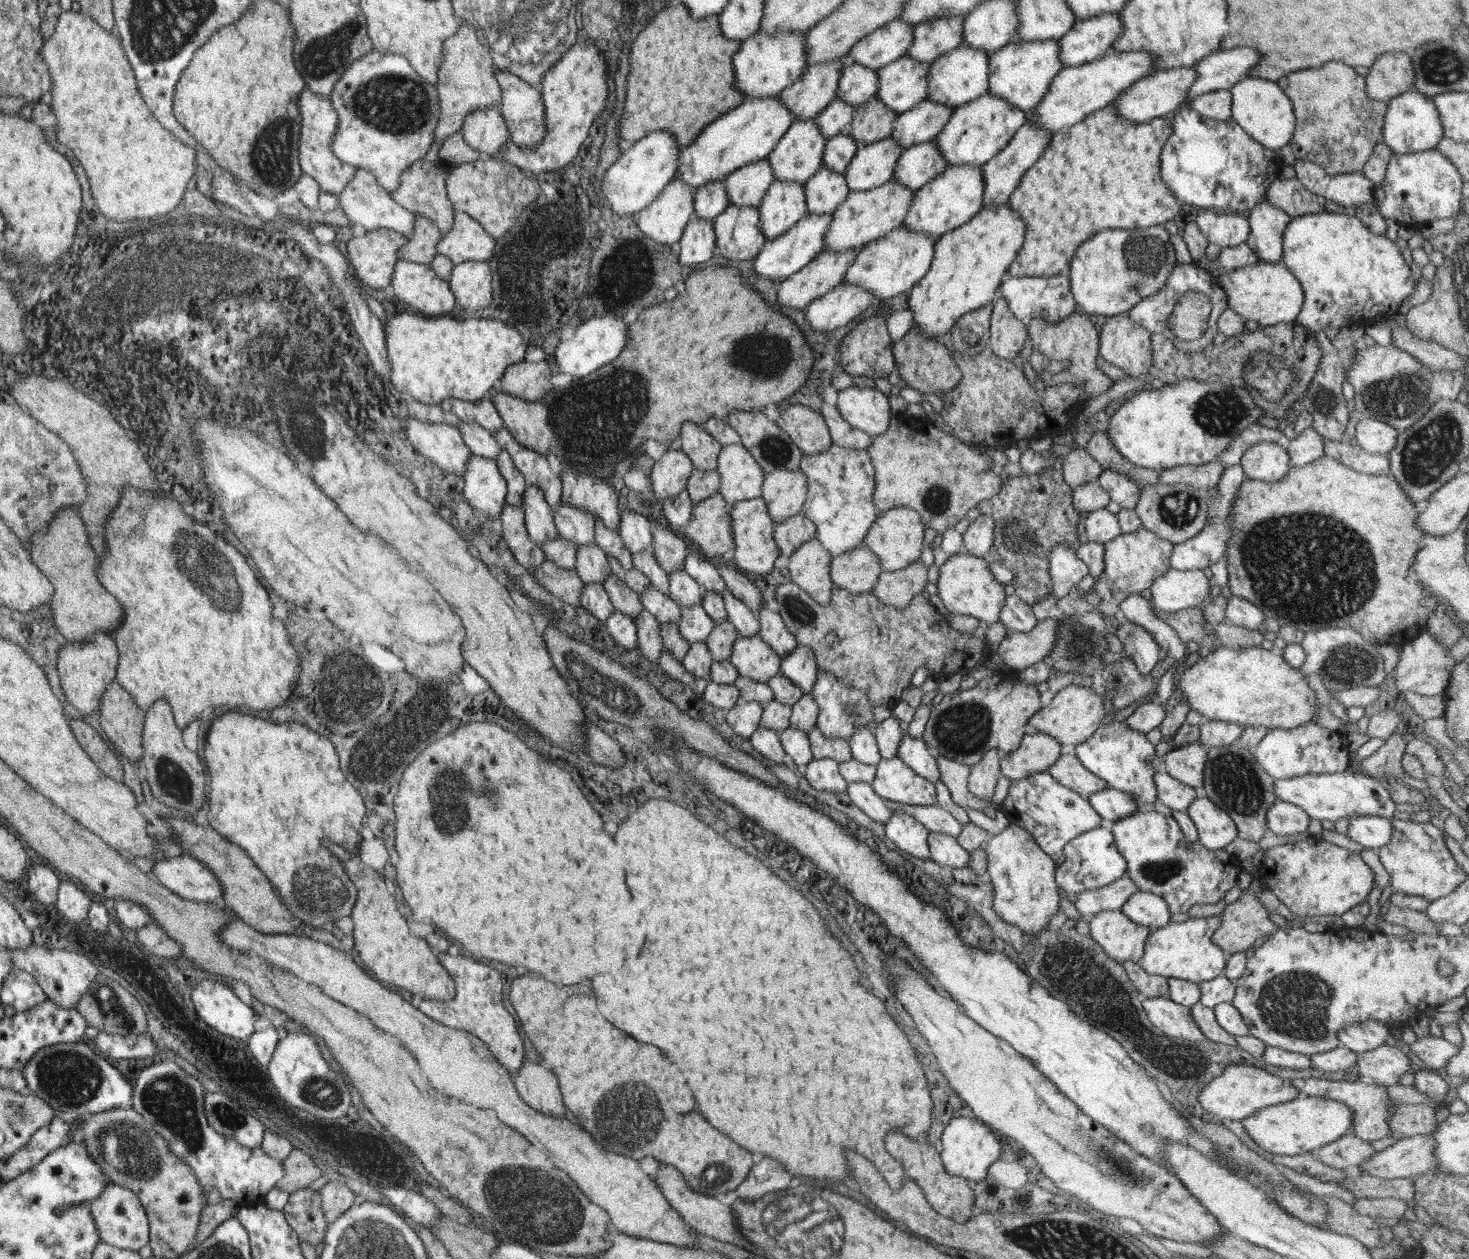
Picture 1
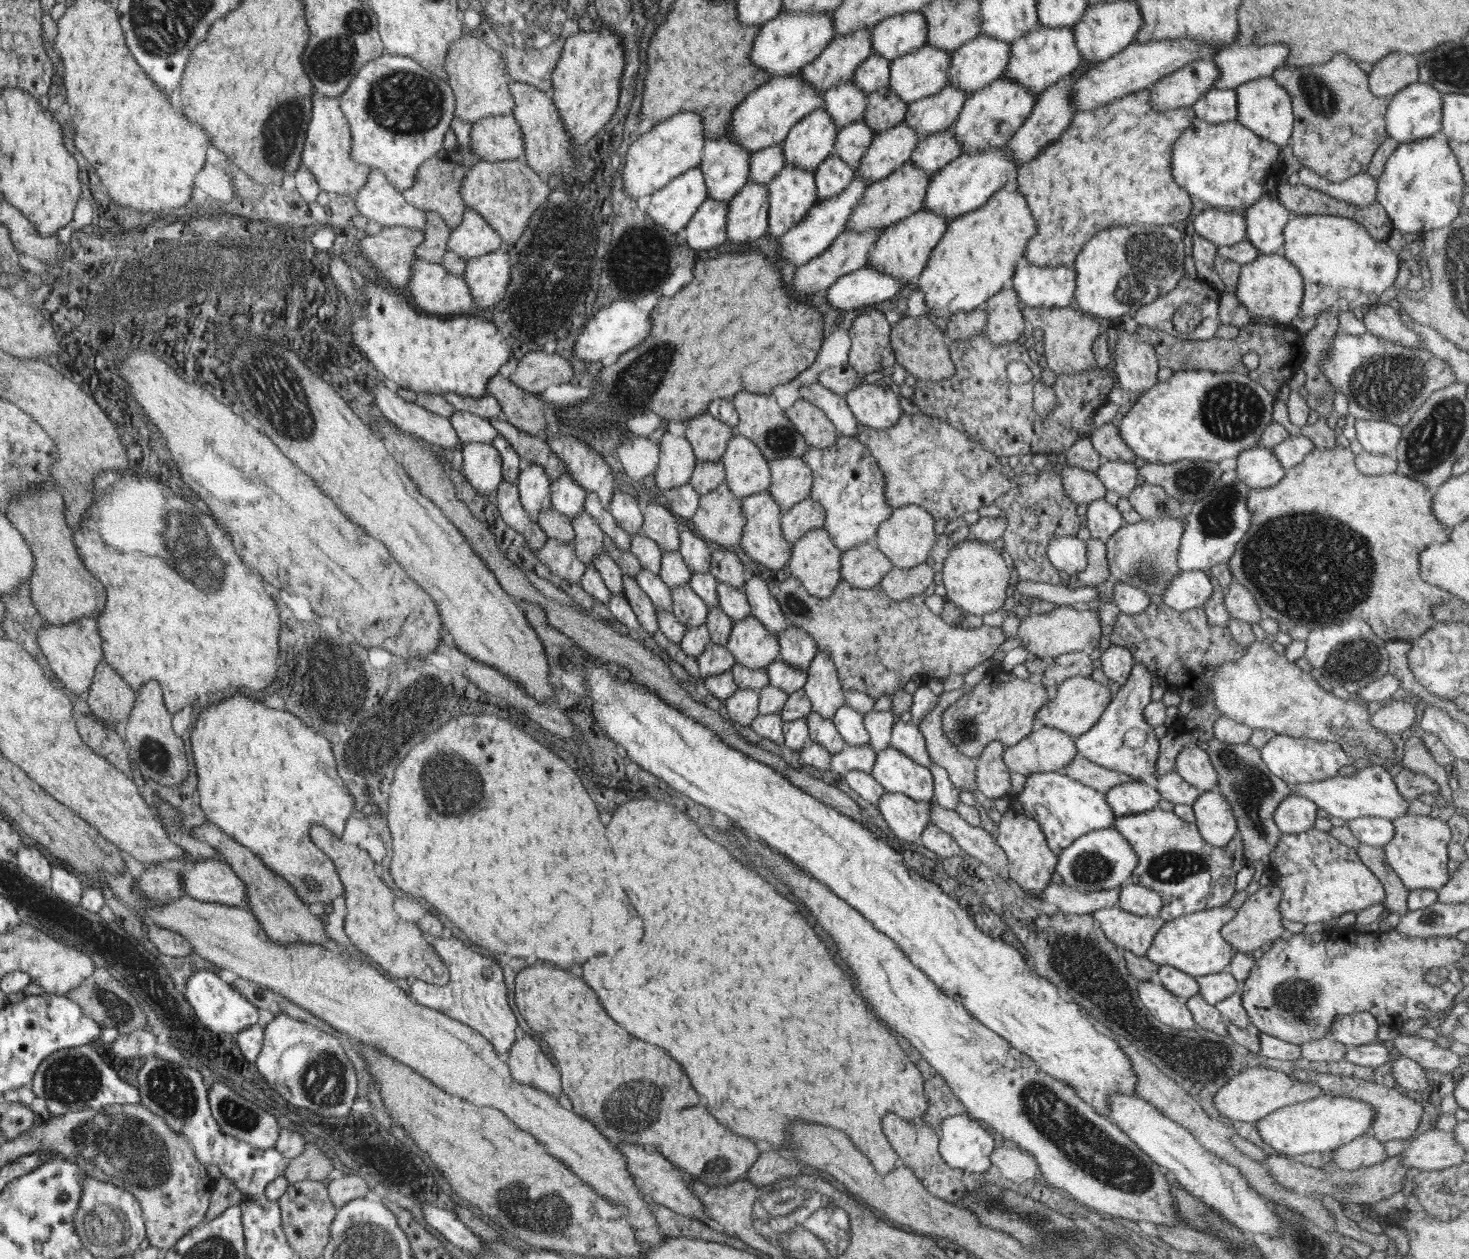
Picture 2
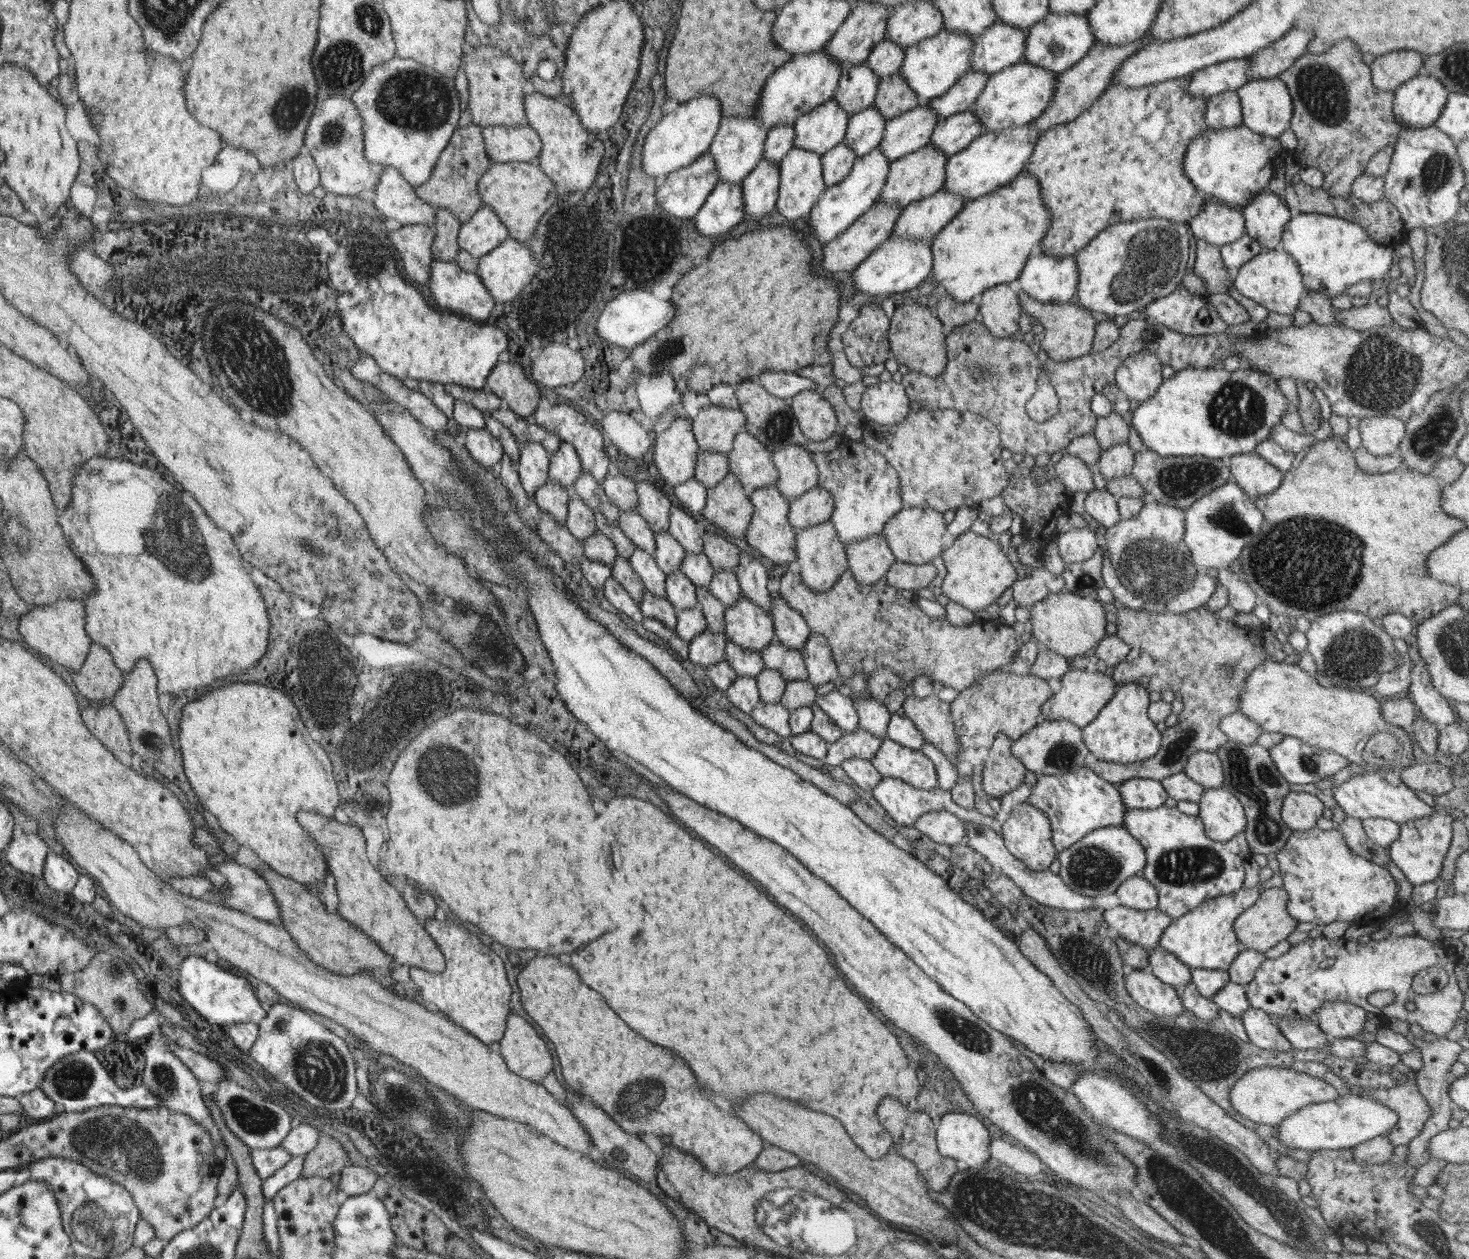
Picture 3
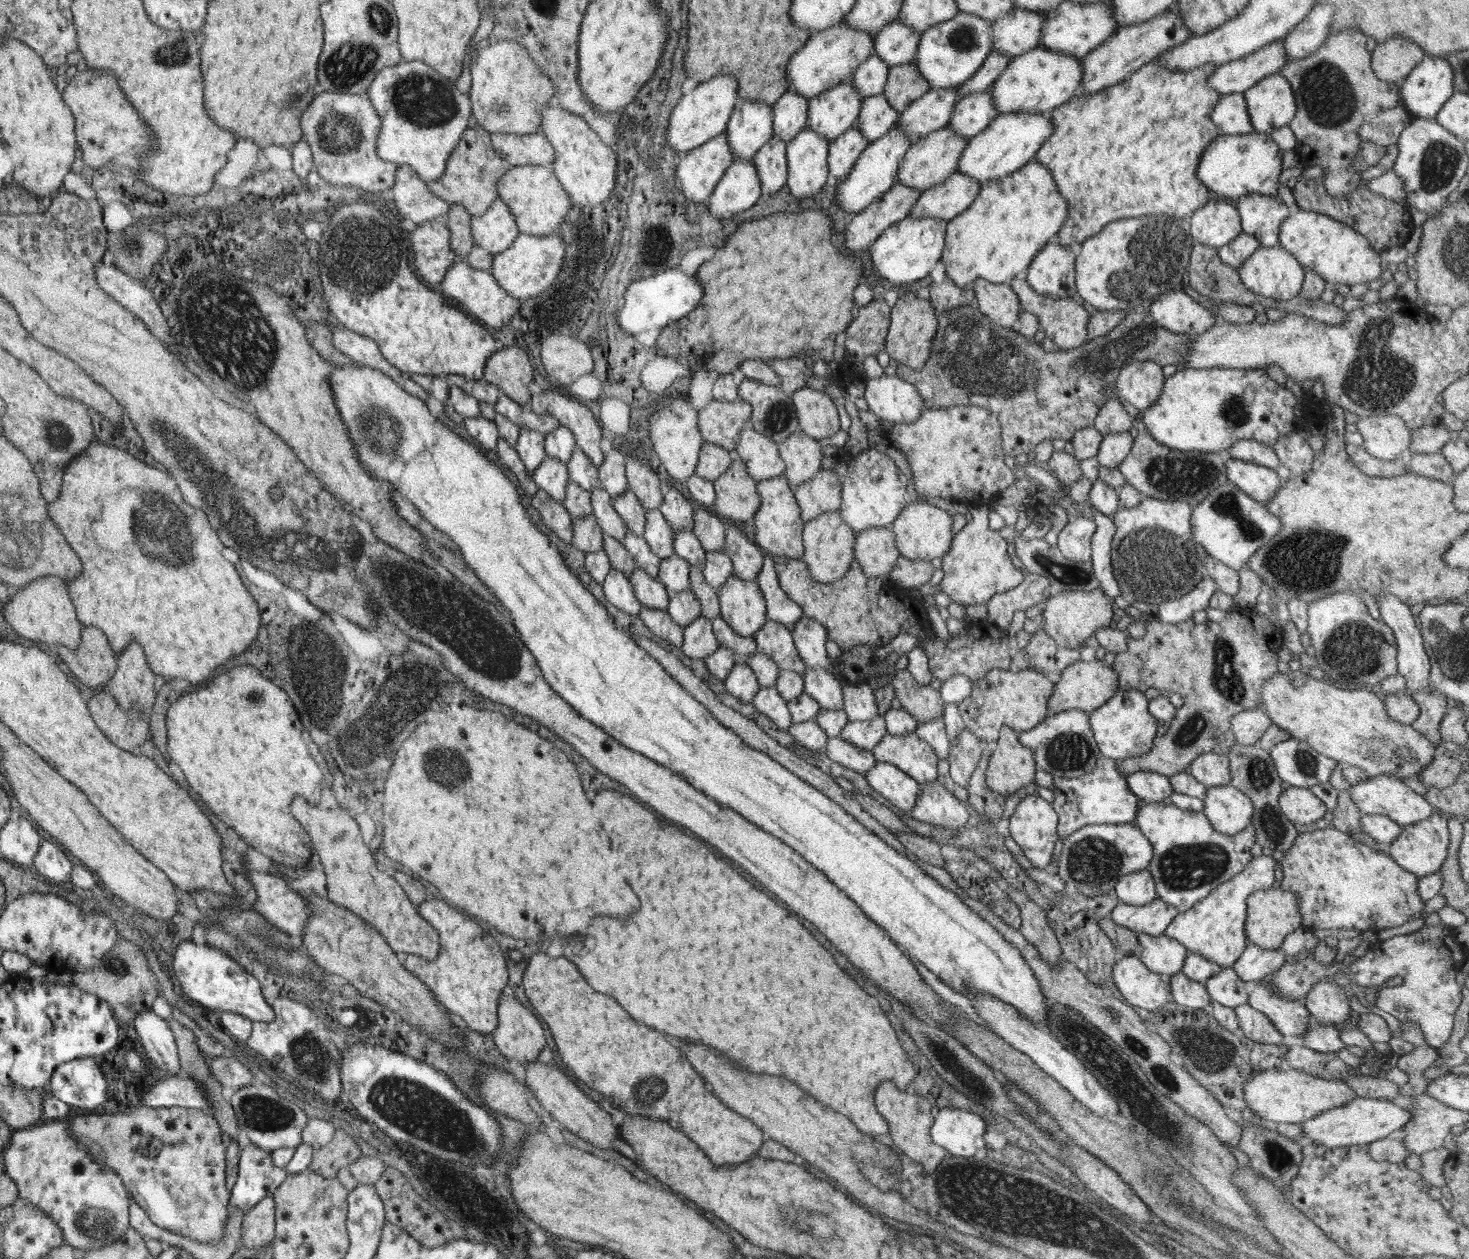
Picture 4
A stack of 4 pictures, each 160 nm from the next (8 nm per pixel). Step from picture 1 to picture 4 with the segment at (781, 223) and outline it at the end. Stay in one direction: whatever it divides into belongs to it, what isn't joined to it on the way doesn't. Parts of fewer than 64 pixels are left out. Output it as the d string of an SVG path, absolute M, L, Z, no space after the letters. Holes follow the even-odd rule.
M806 128L787 142L786 158L789 175L786 185L798 202L802 202L805 198L815 197L818 193L821 193L822 188L826 185L826 178L829 174L827 163L829 143L826 137Z

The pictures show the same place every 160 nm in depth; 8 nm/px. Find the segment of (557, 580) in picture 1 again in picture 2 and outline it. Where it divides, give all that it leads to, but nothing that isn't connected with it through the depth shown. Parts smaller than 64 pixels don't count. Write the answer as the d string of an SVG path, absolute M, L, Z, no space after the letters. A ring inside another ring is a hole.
M547 538L546 544L538 550L537 558L553 573L561 576L568 584L578 583L587 569L582 560L576 558L573 545Z

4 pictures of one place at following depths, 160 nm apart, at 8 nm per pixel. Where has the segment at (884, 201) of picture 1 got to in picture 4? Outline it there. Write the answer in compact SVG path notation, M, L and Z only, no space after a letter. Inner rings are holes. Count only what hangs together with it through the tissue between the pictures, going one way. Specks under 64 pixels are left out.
M948 125L927 134L924 138L912 143L911 148L900 161L896 182L908 188L916 188L920 192L942 184L958 168L960 157L967 144L968 140L948 128Z

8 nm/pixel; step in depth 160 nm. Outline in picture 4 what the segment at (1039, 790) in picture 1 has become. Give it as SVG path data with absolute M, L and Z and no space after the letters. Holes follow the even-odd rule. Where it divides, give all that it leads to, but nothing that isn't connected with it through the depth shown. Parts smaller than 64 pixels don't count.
M1099 757L1092 772L1078 778L1054 777L1054 811L1057 813L1058 834L1065 838L1075 830L1091 824L1134 824L1141 802L1130 790L1127 777L1117 767L1117 760Z

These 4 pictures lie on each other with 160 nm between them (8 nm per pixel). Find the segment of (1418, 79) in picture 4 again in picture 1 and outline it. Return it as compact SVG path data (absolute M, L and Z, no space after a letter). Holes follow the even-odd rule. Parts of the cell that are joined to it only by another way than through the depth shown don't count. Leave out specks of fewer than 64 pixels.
M1411 89L1387 103L1387 112L1383 118L1382 142L1392 149L1394 155L1434 149L1444 138L1440 114L1430 97Z

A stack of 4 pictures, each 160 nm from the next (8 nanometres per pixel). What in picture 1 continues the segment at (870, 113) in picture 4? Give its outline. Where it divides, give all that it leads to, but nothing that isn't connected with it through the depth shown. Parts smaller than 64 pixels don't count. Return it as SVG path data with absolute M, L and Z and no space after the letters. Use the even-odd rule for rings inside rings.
M850 134L836 135L827 139L823 154L823 166L845 174L849 162L859 149L857 140Z

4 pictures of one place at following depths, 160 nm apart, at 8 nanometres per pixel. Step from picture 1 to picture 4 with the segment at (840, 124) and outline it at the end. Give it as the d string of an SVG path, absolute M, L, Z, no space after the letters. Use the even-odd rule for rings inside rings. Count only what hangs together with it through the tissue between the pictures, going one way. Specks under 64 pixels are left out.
M877 55L869 57L852 72L850 82L854 90L860 94L861 101L883 93L888 72L886 62L880 60Z

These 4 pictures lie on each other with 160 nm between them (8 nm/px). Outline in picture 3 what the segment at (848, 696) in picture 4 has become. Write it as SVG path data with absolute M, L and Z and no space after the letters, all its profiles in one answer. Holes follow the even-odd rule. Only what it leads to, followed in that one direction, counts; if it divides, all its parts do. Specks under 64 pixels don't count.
M867 698L855 702L859 716L859 727L884 740L891 712L878 699Z

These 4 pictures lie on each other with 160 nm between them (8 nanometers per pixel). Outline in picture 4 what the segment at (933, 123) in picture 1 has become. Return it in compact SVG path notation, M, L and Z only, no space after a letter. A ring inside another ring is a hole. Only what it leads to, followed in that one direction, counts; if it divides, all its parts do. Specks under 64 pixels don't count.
M991 51L978 72L962 86L956 88L958 99L968 98L970 94L978 94L978 92L984 92L984 90L992 87L1011 60L998 51Z

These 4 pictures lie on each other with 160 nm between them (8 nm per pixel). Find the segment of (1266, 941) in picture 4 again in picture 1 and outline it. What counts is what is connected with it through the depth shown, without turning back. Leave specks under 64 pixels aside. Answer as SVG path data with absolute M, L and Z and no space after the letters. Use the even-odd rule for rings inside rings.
M1242 860L1241 866L1245 872L1252 876L1248 892L1240 895L1235 902L1226 905L1224 912L1221 914L1221 925L1215 930L1211 938L1229 956L1234 953L1244 953L1248 948L1252 948L1256 944L1256 940L1260 936L1267 938L1279 929L1279 926L1270 920L1268 909L1264 907L1264 904L1260 902L1260 898L1255 894L1265 889L1260 880L1260 867L1255 870L1251 860Z

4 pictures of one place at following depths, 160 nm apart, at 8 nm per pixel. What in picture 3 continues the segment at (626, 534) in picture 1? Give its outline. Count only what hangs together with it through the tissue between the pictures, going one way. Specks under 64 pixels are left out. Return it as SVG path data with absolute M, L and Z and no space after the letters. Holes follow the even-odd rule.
M615 469L612 474L605 476L602 485L606 496L608 496L620 511L637 508L636 482L631 477L622 474L622 470Z

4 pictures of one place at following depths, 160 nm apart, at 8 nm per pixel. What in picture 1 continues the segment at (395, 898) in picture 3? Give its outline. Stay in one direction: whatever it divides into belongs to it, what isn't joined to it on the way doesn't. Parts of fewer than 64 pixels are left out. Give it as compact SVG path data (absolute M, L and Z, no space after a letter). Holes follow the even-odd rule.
M328 839L325 842L329 845L329 850L343 863L344 870L358 890L351 918L354 921L355 949L358 950L362 962L372 970L376 978L392 988L406 988L412 995L420 994L424 999L447 1001L454 997L455 979L452 974L447 967L440 966L441 962L436 960L430 946L422 938L412 936L404 916L396 908L394 898L390 898L390 892L380 874L373 868L368 868L355 852L349 852L339 843L329 842Z

